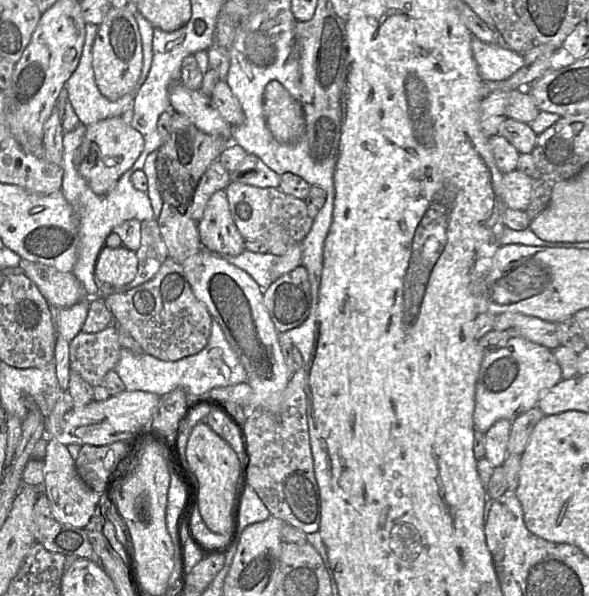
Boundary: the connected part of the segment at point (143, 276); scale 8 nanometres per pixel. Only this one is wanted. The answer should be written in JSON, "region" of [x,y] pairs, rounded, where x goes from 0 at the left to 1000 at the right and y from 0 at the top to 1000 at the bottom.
{"region":[[[265,367],[246,369],[239,372],[238,414],[231,426],[234,435],[231,463],[219,477],[209,482],[195,482],[204,483],[204,492],[226,485],[258,468],[272,451],[275,441],[285,435],[284,414],[273,396]]]}

